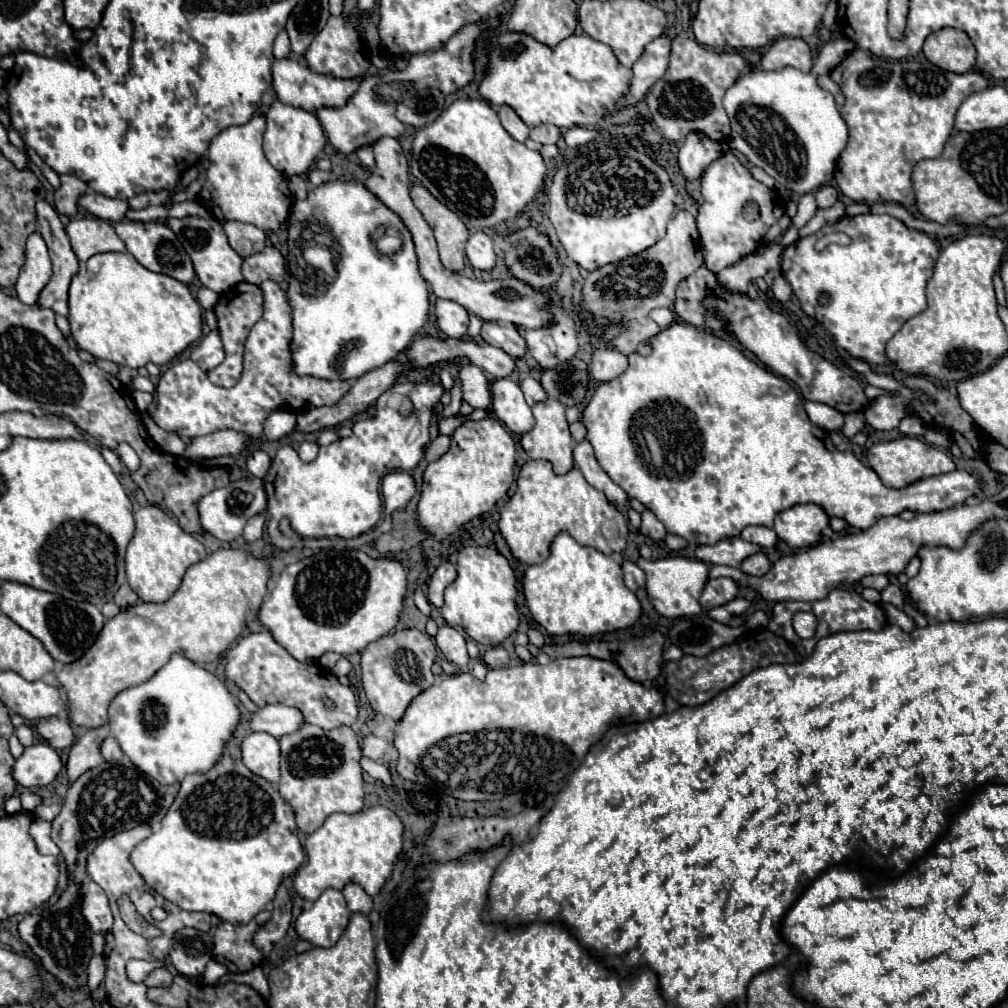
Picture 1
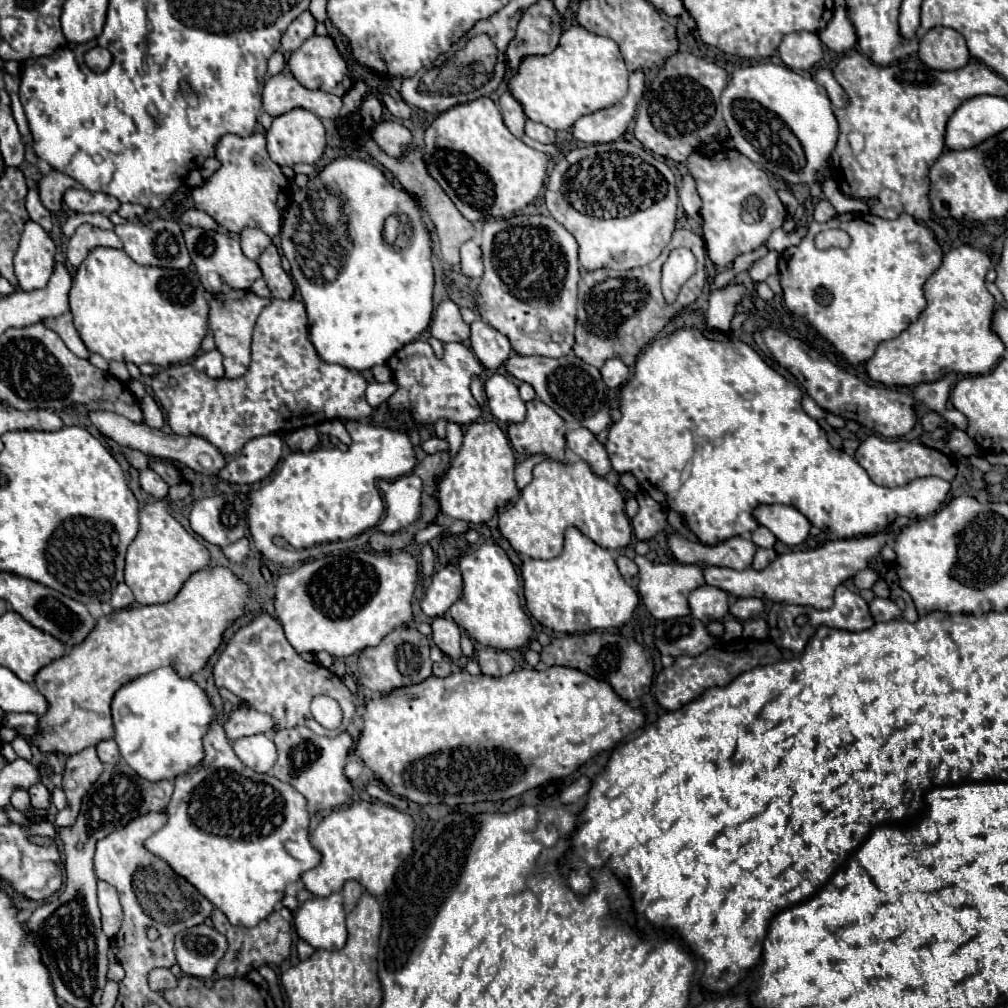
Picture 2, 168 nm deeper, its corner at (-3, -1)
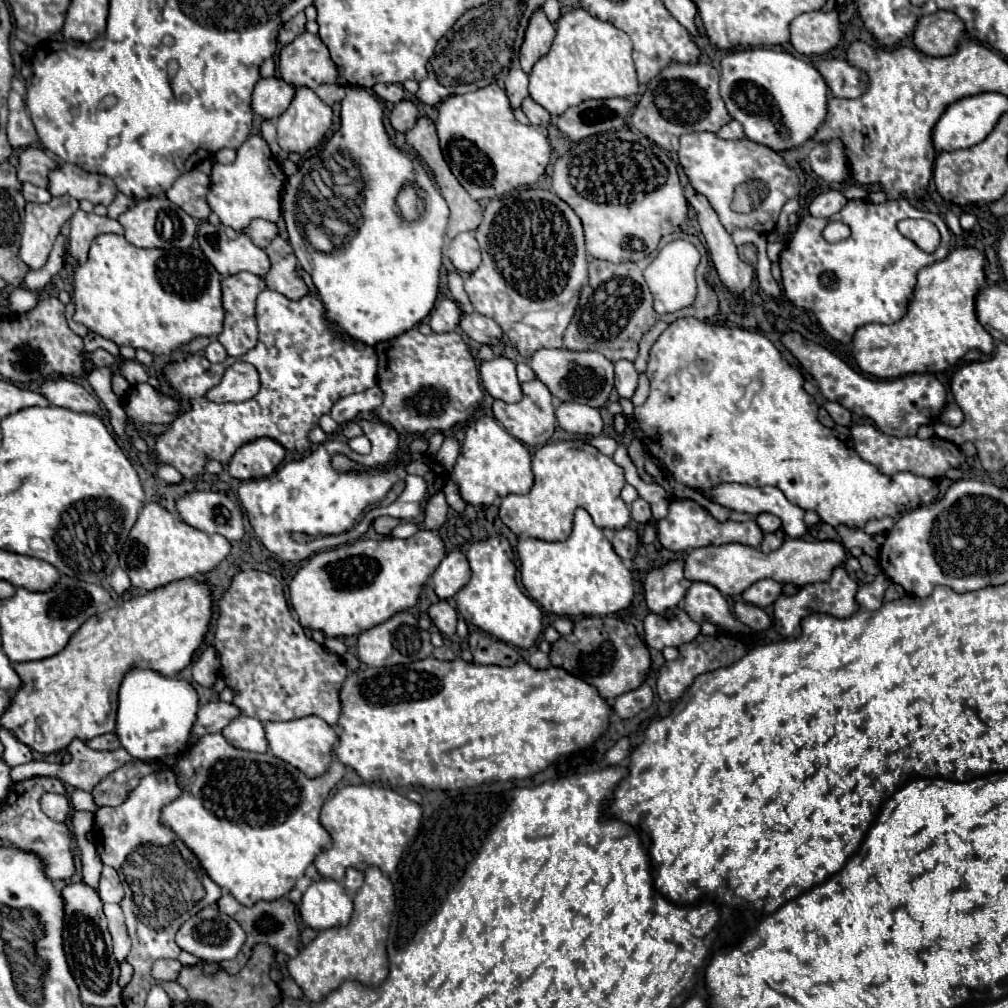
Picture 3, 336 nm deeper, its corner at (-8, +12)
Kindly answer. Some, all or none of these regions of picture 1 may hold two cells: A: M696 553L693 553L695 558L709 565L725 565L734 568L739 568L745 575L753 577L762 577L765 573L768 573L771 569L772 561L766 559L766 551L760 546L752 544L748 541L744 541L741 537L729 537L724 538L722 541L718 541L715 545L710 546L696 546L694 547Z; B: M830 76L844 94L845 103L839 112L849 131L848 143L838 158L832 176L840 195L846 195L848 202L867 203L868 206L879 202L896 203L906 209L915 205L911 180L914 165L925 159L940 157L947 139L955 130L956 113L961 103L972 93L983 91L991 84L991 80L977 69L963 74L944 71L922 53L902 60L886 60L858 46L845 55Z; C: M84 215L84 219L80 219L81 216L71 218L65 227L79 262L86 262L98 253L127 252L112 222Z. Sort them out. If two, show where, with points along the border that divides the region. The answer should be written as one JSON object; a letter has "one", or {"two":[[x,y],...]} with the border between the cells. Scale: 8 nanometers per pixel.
{"A":{"two":[[762,549],[748,556],[739,567]]},"B":"one","C":"one"}

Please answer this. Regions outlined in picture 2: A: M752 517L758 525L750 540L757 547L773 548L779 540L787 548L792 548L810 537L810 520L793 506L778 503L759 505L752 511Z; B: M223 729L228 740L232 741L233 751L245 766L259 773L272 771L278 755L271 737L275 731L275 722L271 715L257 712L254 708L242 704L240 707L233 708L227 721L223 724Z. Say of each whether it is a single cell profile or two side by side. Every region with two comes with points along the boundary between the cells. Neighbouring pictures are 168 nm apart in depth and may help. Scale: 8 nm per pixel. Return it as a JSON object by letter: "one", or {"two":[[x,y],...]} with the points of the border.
{"A":{"two":[[758,525],[764,525],[777,540]]},"B":{"two":[[270,736],[263,732],[257,732],[237,737],[232,741]]}}

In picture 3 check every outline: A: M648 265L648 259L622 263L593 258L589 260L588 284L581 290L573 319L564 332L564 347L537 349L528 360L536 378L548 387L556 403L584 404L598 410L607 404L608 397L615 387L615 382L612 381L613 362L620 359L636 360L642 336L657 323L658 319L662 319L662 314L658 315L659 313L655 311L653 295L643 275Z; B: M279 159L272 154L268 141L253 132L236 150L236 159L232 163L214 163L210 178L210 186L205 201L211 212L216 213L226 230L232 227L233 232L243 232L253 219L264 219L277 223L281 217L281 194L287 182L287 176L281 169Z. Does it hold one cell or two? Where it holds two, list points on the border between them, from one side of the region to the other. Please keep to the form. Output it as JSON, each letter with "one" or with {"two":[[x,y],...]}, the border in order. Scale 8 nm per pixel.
{"A":{"two":[[564,347],[572,350],[595,350],[612,362]]},"B":"one"}

